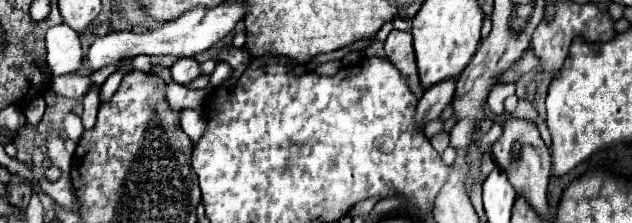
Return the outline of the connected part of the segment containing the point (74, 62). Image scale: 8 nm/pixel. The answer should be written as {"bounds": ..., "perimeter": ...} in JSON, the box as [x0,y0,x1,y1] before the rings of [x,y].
{"bounds":[46,25,84,75],"perimeter":[[[68,25],[50,27],[46,33],[46,49],[48,49],[48,67],[52,75],[76,73],[82,69],[84,53],[78,39],[78,33]]]}

